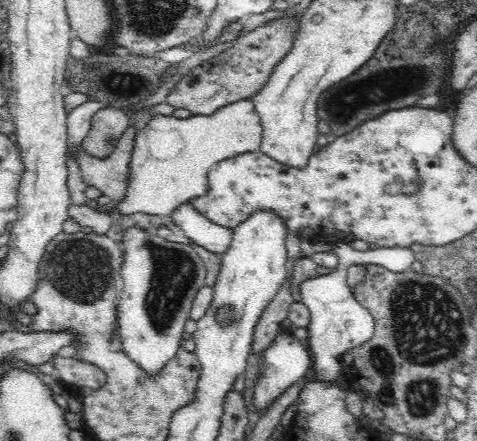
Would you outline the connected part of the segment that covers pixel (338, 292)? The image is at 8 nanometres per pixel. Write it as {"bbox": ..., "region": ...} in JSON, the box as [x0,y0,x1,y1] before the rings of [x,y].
{"bbox":[293,264,373,384],"region":[[[337,264],[326,274],[314,274],[310,278],[298,280],[293,291],[296,292],[297,302],[308,310],[308,324],[304,326],[305,348],[309,354],[311,365],[307,378],[314,382],[328,384],[336,380],[340,374],[340,358],[352,346],[362,344],[373,333],[373,318],[351,293],[347,284],[347,267]]]}

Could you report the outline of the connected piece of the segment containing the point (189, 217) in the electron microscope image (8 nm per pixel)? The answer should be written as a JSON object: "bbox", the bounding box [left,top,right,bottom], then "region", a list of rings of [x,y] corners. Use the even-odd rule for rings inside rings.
{"bbox":[170,204,230,256],"region":[[[182,204],[170,215],[175,229],[182,231],[198,246],[202,246],[214,253],[216,256],[222,254],[230,240],[230,229],[220,226],[198,214],[188,204]]]}

